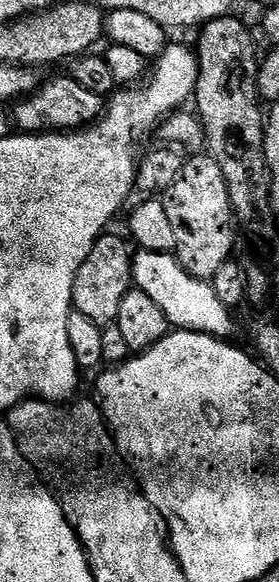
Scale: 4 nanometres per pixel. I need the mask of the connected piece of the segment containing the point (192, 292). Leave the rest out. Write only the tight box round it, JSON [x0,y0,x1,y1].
[133,248,238,339]

